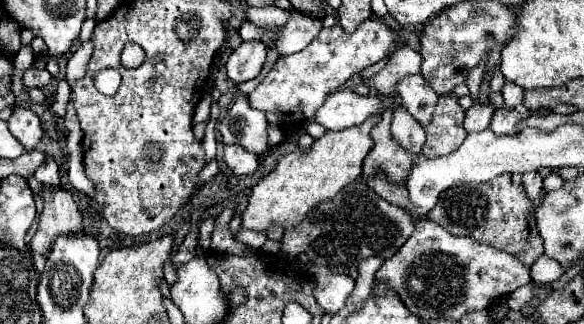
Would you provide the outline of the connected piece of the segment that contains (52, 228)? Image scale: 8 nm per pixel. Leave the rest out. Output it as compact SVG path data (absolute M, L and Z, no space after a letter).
M44 187L42 199L44 199L44 213L38 231L30 241L30 249L34 253L46 255L56 237L74 235L82 231L82 215L68 191Z

